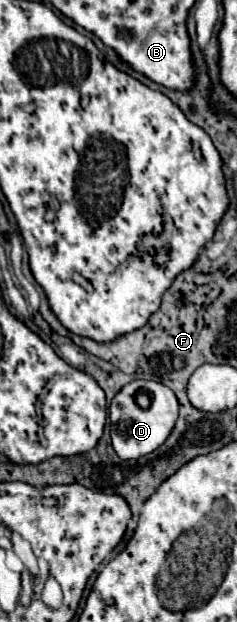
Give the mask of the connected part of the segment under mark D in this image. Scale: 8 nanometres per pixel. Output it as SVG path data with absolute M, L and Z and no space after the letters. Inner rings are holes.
M134 380L134 382L126 384L110 402L112 448L122 460L142 458L164 444L164 440L170 436L176 420L178 420L178 398L168 386L164 386L160 382L152 382L152 380ZM140 390L144 390L150 396L150 408L146 408L146 410L142 410L136 404L136 394Z

